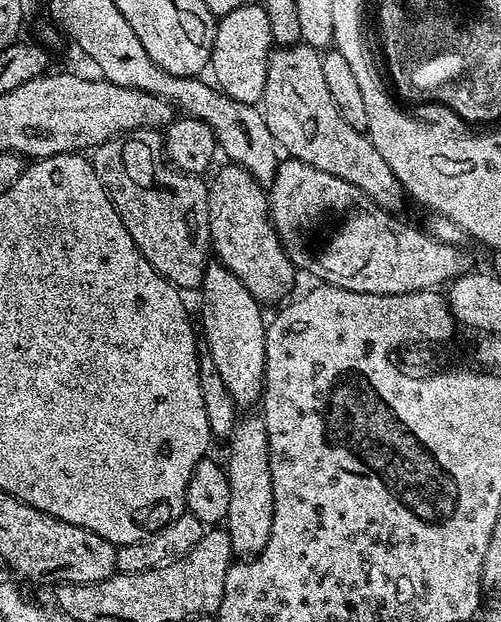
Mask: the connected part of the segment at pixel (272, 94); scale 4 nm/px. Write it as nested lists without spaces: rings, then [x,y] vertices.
[[[302,41],[290,47],[272,50],[271,60],[267,62],[265,93],[261,100],[261,110],[265,117],[265,125],[269,125],[269,133],[273,133],[276,144],[284,152],[287,150],[286,154],[290,158],[305,161],[305,165],[313,165],[313,169],[325,169],[325,173],[333,173],[333,177],[341,177],[341,181],[349,181],[349,185],[357,185],[361,193],[365,193],[383,210],[398,212],[398,207],[402,205],[403,199],[405,200],[403,186],[397,181],[393,169],[385,165],[385,157],[377,153],[370,138],[360,128],[349,125],[340,117],[337,105],[333,105],[329,85],[325,85],[322,64],[322,54]]]

